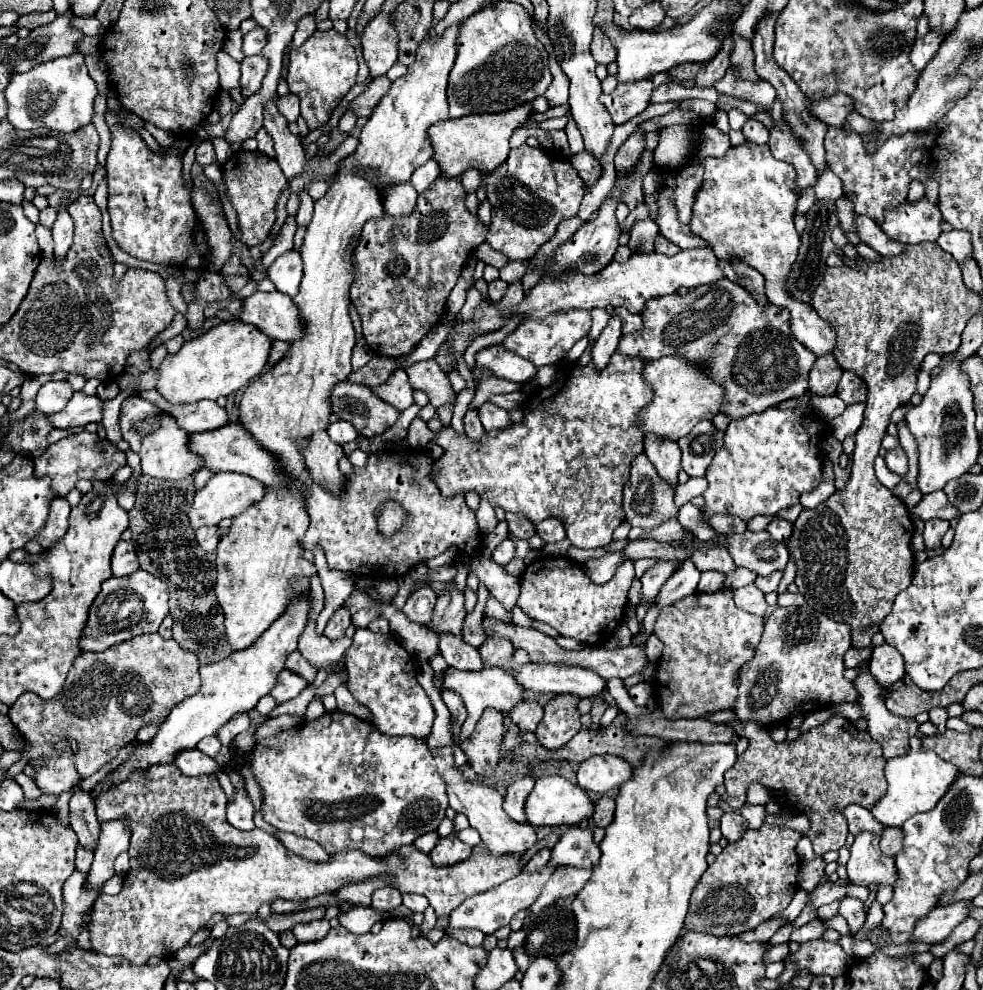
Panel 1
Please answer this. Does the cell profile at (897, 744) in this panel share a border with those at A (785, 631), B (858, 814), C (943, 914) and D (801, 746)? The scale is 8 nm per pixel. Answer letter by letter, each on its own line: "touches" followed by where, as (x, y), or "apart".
A: touches (855, 690)
B: apart
C: apart
D: touches (878, 743)

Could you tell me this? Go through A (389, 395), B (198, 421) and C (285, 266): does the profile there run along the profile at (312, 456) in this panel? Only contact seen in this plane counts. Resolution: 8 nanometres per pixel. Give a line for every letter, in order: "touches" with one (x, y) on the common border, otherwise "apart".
A: apart
B: apart
C: apart

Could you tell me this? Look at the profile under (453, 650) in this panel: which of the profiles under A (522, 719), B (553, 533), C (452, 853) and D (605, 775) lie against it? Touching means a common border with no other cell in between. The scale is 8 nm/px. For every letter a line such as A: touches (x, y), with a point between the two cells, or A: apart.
A: apart
B: apart
C: apart
D: apart

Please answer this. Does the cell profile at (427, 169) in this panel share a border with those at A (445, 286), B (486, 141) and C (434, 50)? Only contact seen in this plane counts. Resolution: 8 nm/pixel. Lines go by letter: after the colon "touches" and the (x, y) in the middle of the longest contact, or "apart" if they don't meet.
A: touches (429, 185)
B: touches (437, 163)
C: touches (417, 167)

